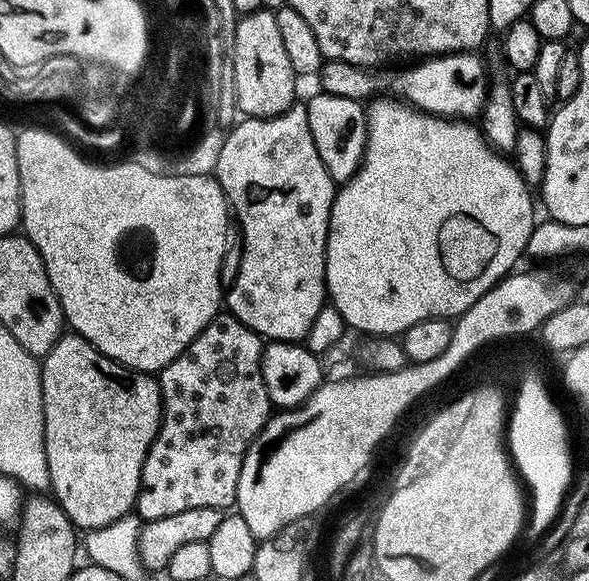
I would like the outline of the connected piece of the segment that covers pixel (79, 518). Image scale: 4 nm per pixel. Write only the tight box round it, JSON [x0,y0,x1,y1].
[40,333,164,533]

